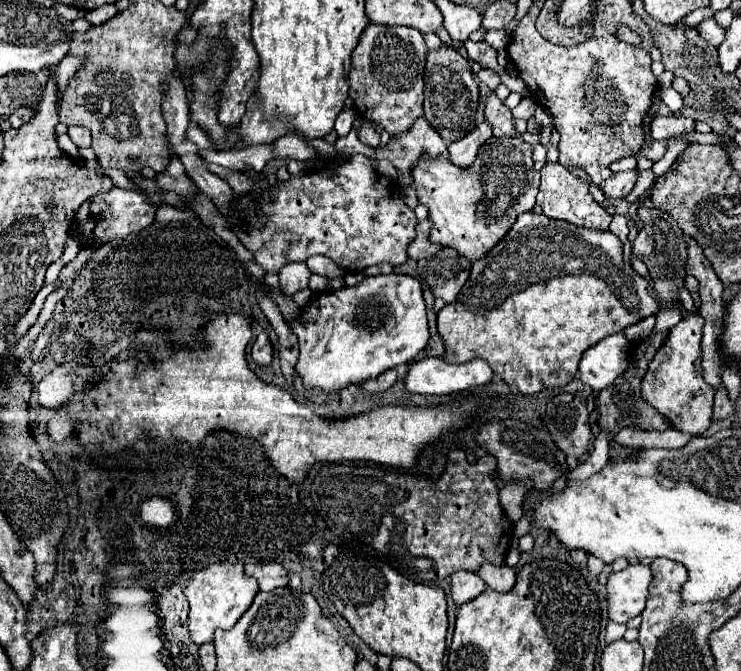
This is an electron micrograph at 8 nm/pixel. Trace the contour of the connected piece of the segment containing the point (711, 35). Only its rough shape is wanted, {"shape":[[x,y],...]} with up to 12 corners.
{"shape":[[707,18],[697,26],[699,34],[711,44],[721,46],[725,30]]}

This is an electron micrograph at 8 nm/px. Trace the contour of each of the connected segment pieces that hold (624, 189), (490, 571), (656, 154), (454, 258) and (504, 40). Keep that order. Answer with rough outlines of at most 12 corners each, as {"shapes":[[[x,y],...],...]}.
{"shapes":[[[637,170],[611,174],[599,186],[609,198],[625,198]],[[483,562],[477,574],[497,592],[515,584],[515,568]],[[645,140],[639,154],[657,162],[667,150],[667,140]],[[451,248],[417,262],[417,278],[447,304],[471,260]],[[491,30],[483,42],[495,50],[507,48],[509,38],[505,30]]]}

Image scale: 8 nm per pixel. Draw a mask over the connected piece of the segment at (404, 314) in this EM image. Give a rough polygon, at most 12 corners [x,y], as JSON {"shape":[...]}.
{"shape":[[403,274],[317,294],[291,324],[305,388],[413,362],[423,288]]}

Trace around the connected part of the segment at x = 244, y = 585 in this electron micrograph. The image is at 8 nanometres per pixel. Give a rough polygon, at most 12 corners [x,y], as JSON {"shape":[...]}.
{"shape":[[215,562],[191,578],[191,640],[233,628],[259,592],[243,564]]}

